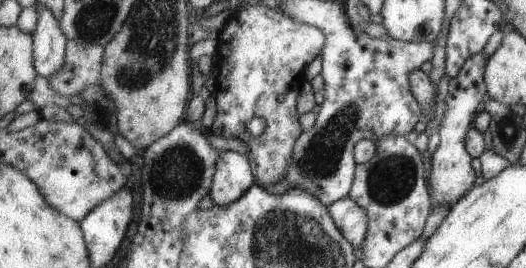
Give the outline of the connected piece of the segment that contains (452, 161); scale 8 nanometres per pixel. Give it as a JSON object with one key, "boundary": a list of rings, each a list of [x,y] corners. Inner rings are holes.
{"boundary":[[[482,52],[470,57],[457,77],[449,81],[449,90],[445,97],[446,108],[444,116],[435,133],[435,141],[432,146],[431,175],[429,191],[435,205],[457,203],[474,188],[476,183],[476,171],[472,167],[472,155],[467,149],[466,137],[470,129],[474,128],[474,122],[478,113],[484,110],[488,100],[489,90],[486,84],[486,67],[492,55]]]}

